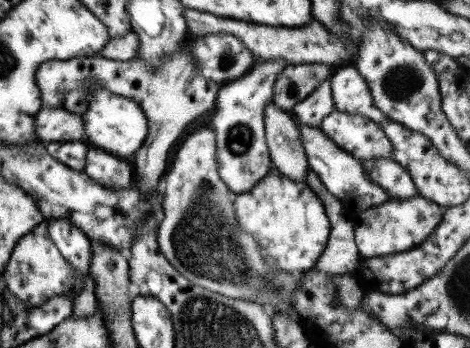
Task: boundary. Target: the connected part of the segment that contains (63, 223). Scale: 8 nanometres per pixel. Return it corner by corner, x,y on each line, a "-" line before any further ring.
65,219
48,221
48,236
65,261
74,266
78,278
89,274
93,247
80,228
70,225

